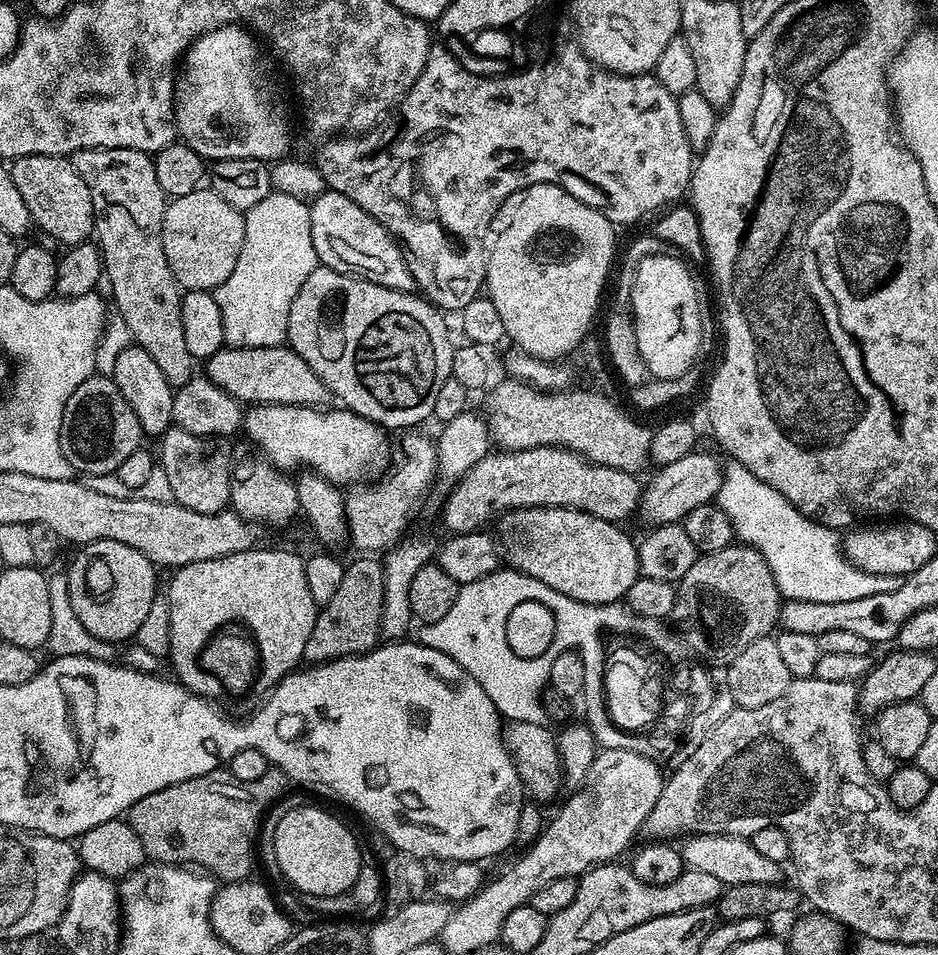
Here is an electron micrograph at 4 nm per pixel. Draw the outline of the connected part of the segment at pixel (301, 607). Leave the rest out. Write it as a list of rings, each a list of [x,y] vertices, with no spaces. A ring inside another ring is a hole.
[[[257,546],[238,554],[210,558],[206,562],[194,562],[185,568],[175,569],[168,584],[168,652],[172,655],[175,679],[196,696],[204,696],[202,674],[196,670],[196,652],[204,640],[212,638],[238,638],[248,642],[254,648],[254,654],[262,654],[266,670],[260,686],[266,686],[267,692],[271,692],[283,676],[295,672],[304,660],[306,642],[310,638],[310,630],[314,630],[318,611],[310,594],[310,585],[306,583],[304,562],[305,557],[296,552]]]

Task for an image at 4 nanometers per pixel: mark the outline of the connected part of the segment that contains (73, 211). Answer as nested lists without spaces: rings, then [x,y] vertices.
[[[23,156],[11,161],[10,171],[26,210],[30,210],[32,223],[48,236],[61,240],[64,246],[83,244],[93,235],[96,219],[90,186],[82,182],[71,159],[63,156]]]

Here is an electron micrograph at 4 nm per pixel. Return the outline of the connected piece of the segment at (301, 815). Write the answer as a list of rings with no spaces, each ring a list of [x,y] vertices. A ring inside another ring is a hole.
[[[312,802],[283,816],[274,833],[274,854],[280,876],[288,879],[285,881],[295,891],[311,896],[333,896],[350,891],[362,867],[360,844],[355,834],[334,813],[315,808]]]

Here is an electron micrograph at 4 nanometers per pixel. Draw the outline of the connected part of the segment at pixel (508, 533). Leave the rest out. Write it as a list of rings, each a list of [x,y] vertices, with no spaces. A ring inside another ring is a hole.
[[[515,508],[513,512],[505,512],[499,517],[500,532],[498,539],[513,569],[530,578],[538,578],[538,582],[546,582],[550,590],[558,590],[558,594],[566,594],[566,598],[574,598],[574,602],[583,604],[614,604],[627,597],[630,586],[641,576],[636,553],[637,541],[631,540],[623,532],[619,523],[594,518],[594,514],[586,514],[573,508]]]

